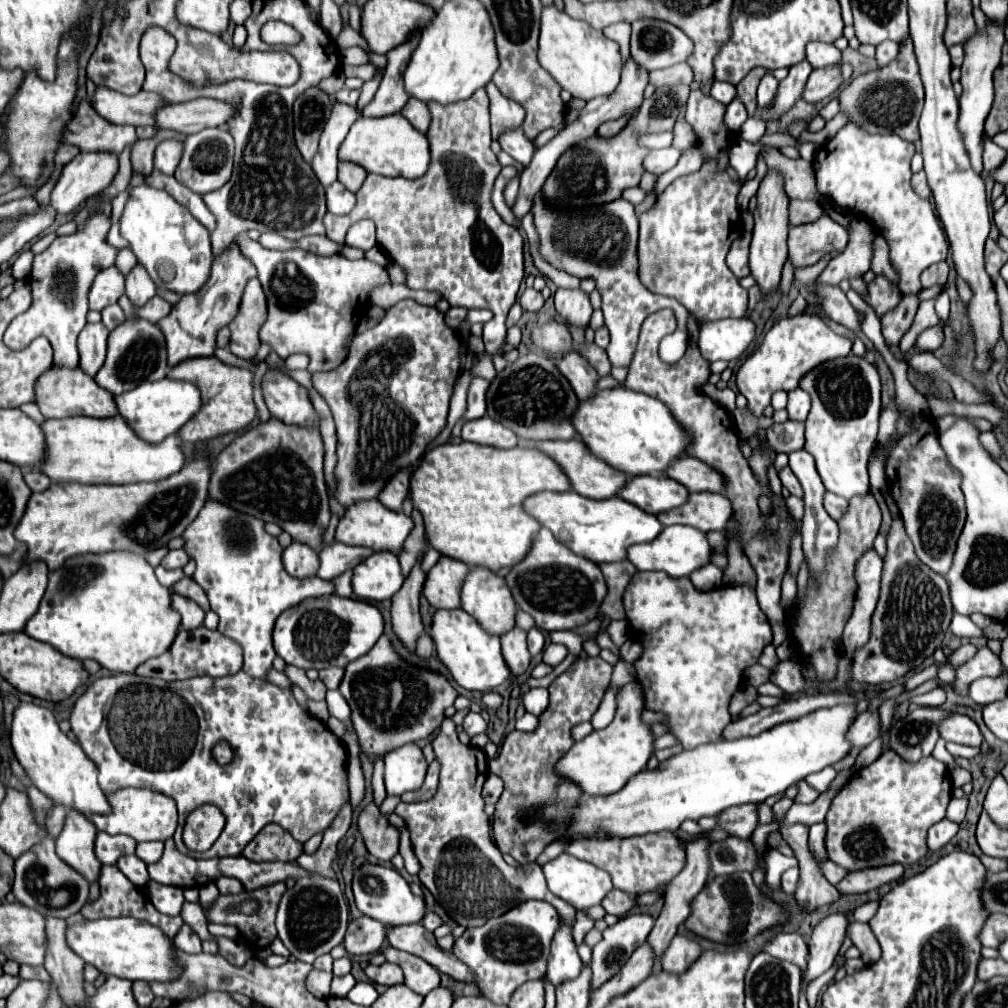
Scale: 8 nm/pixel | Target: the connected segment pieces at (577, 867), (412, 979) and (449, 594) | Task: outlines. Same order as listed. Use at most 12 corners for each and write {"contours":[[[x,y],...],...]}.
{"contours":[[[563,852],[543,866],[549,890],[585,910],[611,876]],[[383,946],[387,962],[401,966],[405,984],[425,996],[439,972],[419,956]],[[441,556],[423,594],[435,608],[459,608],[469,566]]]}

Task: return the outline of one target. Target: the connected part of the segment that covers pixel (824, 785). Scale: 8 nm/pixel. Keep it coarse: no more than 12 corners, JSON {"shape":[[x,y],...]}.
{"shape":[[833,766],[805,778],[805,782],[817,792],[829,790],[837,776]]}

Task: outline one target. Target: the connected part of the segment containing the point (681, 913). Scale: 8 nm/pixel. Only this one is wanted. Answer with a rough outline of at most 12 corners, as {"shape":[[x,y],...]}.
{"shape":[[707,840],[685,844],[687,864],[665,892],[663,910],[649,934],[659,956],[689,918],[703,890]]}

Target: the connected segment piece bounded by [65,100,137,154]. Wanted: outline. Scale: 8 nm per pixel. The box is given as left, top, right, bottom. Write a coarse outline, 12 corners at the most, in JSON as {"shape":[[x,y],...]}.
{"shape":[[81,102],[65,144],[121,154],[137,142],[133,126],[109,124]]}

